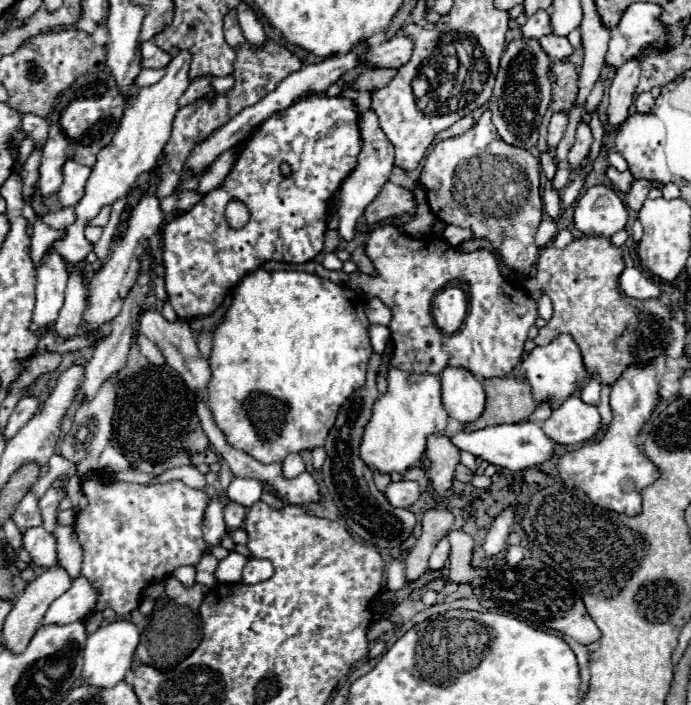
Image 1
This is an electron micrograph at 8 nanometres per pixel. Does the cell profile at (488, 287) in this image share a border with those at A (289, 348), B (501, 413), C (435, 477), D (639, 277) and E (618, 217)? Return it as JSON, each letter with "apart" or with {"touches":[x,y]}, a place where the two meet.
{"A":{"touches":[356,292]},"B":{"touches":[498,377]},"C":"apart","D":"apart","E":"apart"}

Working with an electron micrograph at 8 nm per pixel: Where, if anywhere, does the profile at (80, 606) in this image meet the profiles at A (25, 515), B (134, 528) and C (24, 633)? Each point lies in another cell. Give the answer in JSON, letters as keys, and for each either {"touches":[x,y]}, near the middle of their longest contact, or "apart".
{"A":"apart","B":{"touches":[96,586]},"C":{"touches":[55,599]}}

